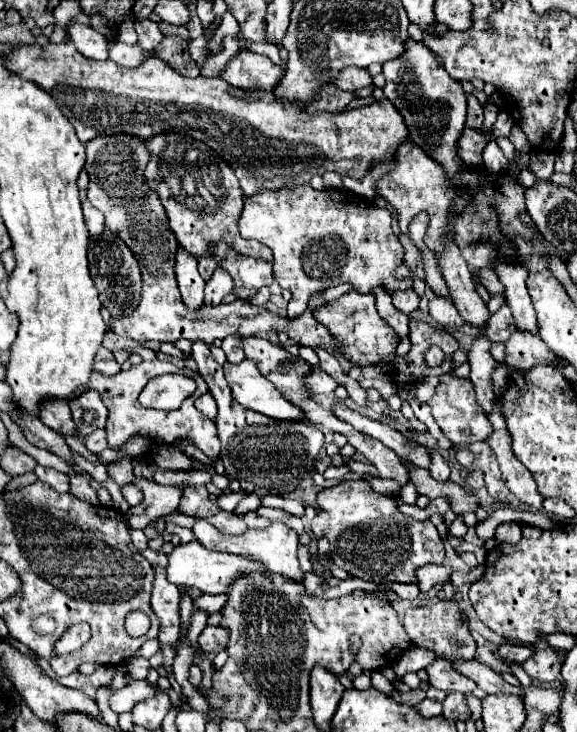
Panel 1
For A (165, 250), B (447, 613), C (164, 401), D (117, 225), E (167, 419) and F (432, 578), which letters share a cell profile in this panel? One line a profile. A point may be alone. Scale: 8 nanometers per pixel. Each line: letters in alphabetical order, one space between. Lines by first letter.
A D
B
C
E
F

